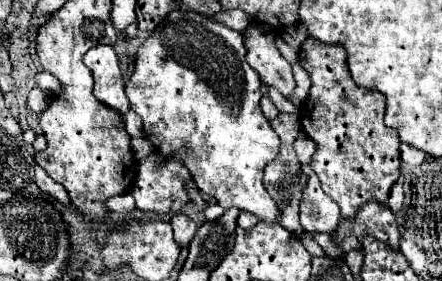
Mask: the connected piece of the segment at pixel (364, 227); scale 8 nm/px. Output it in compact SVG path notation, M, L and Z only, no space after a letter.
M373 200L361 206L353 218L341 218L339 228L331 234L331 240L343 248L343 254L347 254L351 250L359 250L361 240L367 234L387 242L393 250L399 250L397 222L387 204Z

